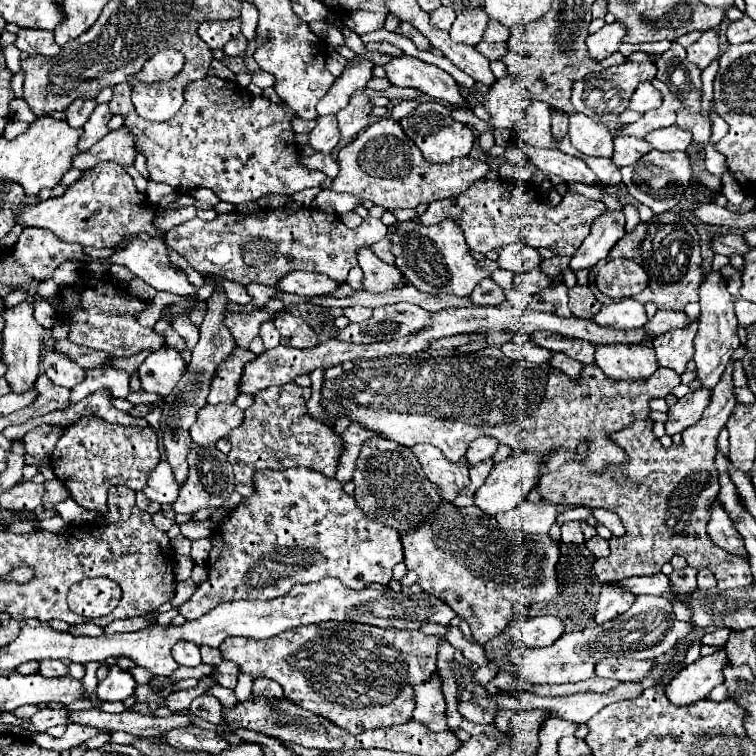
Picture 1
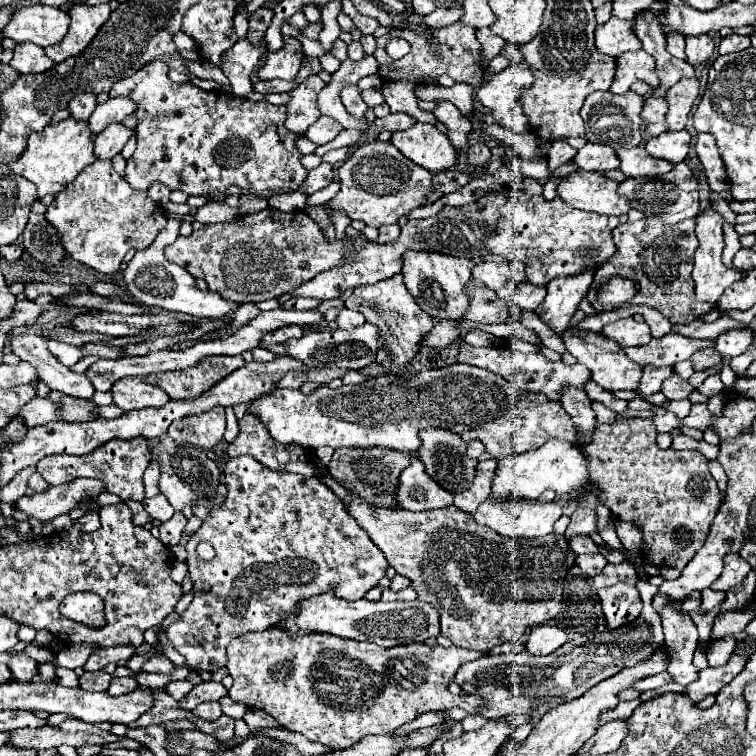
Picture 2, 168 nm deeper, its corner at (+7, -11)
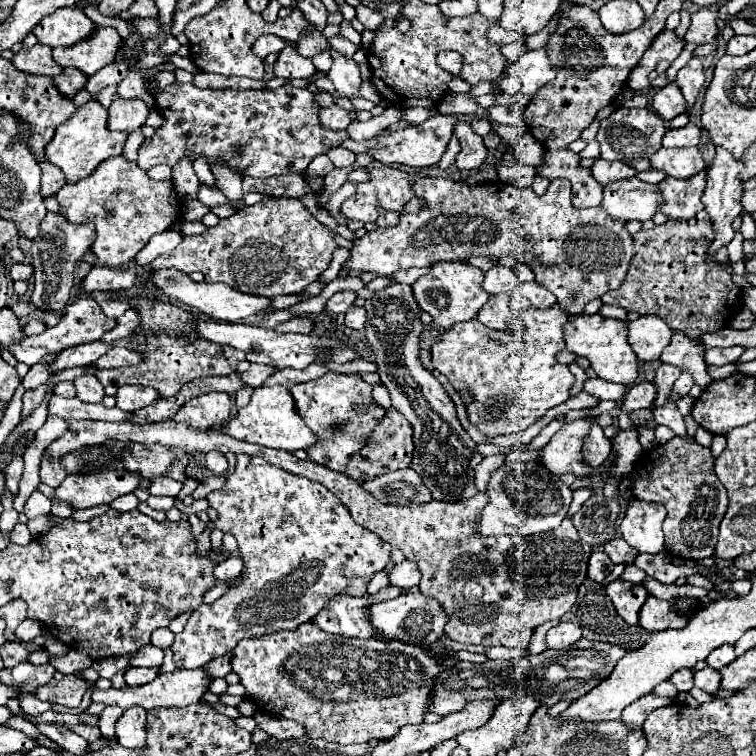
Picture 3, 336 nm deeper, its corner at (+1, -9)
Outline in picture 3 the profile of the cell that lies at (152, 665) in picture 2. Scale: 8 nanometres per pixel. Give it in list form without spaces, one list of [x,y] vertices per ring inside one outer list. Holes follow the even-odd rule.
[[[145,645],[143,649],[139,649],[133,657],[131,657],[131,667],[155,667],[163,663],[163,649],[153,647],[153,645]]]

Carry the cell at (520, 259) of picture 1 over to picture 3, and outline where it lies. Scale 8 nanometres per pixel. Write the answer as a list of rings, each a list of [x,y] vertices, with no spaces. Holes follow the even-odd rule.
[[[495,265],[493,269],[489,269],[485,273],[485,279],[481,283],[481,287],[489,293],[489,295],[497,295],[497,293],[509,293],[515,287],[519,287],[519,279],[513,273],[513,269],[503,267],[503,265]]]

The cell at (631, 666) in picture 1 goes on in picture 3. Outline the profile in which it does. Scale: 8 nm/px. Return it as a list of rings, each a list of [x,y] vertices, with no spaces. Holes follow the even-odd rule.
[[[683,669],[679,673],[675,673],[675,677],[669,679],[679,691],[689,691],[693,689],[693,671],[691,669]]]

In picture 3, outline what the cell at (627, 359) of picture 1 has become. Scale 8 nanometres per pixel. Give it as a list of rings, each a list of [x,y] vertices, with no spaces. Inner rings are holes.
[[[575,315],[567,319],[563,325],[563,339],[565,349],[577,353],[579,357],[587,357],[591,361],[591,369],[605,381],[629,385],[637,379],[637,357],[627,343],[627,321],[609,319],[603,315]]]

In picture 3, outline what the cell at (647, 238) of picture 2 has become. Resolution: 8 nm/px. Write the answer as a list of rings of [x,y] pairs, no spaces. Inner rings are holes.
[[[699,211],[695,217],[685,221],[667,221],[665,225],[657,225],[651,231],[641,229],[633,235],[635,241],[635,257],[631,261],[629,273],[623,281],[623,285],[611,293],[605,293],[603,303],[607,305],[619,305],[627,311],[635,311],[639,315],[659,315],[663,317],[673,331],[685,333],[689,339],[699,339],[705,333],[715,333],[719,329],[729,327],[731,317],[741,307],[741,289],[735,287],[731,281],[731,261],[719,263],[717,259],[707,255],[707,247],[713,241],[713,227],[711,219],[705,211]]]

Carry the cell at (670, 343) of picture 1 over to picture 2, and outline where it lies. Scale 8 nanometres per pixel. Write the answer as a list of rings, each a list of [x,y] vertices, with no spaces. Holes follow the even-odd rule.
[[[663,365],[663,367],[645,367],[643,369],[643,377],[641,377],[641,383],[637,387],[639,393],[643,395],[651,395],[651,393],[657,393],[661,391],[661,385],[665,379],[669,379],[673,375],[673,365]]]

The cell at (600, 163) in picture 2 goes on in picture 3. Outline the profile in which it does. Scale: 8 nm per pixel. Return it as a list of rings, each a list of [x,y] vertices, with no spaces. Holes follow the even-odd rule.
[[[597,159],[595,165],[591,167],[593,177],[601,183],[601,185],[609,185],[611,181],[619,181],[619,179],[631,179],[635,175],[633,169],[629,169],[629,165],[623,163],[615,163],[615,161],[603,161]]]

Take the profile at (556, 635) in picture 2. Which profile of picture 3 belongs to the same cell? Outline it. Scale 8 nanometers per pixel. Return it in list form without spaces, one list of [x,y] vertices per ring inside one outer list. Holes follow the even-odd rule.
[[[559,623],[547,633],[547,645],[551,649],[567,649],[583,637],[583,631],[575,623]]]

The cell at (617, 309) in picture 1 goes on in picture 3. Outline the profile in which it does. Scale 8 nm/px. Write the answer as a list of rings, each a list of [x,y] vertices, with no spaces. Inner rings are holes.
[[[657,315],[639,317],[629,323],[629,345],[639,361],[659,361],[663,349],[671,343],[673,329]]]

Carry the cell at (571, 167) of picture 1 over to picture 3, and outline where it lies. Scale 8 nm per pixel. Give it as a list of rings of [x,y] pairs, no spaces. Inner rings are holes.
[[[633,177],[605,185],[601,207],[615,219],[649,221],[655,217],[661,205],[663,197],[659,193],[659,187]]]

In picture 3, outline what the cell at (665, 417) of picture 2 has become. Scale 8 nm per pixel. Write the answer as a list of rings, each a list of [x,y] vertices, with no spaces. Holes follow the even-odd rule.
[[[663,363],[659,369],[657,369],[657,375],[655,375],[655,383],[657,383],[657,401],[655,401],[655,407],[661,407],[667,397],[669,397],[669,391],[675,383],[675,379],[679,377],[681,369],[675,367],[675,365],[669,365],[669,363]]]

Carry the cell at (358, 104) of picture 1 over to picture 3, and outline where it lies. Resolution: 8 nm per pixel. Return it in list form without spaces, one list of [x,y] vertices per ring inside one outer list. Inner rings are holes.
[[[331,49],[331,57],[333,57],[333,65],[327,77],[331,79],[331,83],[339,93],[343,93],[345,97],[357,97],[357,91],[361,87],[359,65],[353,59],[337,53],[335,49]]]

